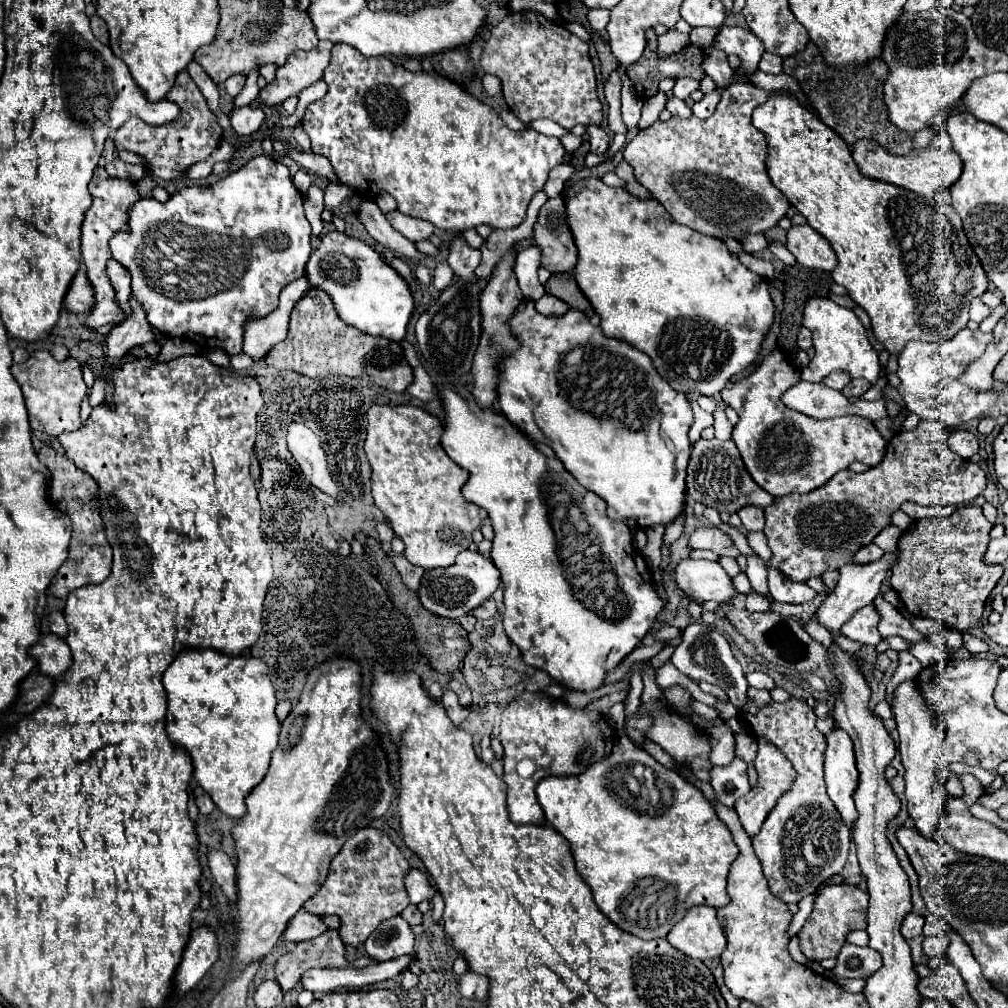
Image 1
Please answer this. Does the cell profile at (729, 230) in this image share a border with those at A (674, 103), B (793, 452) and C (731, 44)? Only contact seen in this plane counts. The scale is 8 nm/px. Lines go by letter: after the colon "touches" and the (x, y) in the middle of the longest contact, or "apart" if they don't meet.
A: touches (682, 117)
B: apart
C: touches (741, 81)

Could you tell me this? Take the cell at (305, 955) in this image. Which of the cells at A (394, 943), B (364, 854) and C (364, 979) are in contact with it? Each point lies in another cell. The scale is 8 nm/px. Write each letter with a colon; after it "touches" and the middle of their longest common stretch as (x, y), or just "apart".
A: touches (373, 958)
B: touches (341, 939)
C: touches (336, 968)

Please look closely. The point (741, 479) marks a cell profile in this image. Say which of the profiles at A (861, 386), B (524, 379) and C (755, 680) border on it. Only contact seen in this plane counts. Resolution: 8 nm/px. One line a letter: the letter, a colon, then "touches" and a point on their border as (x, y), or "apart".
A: apart
B: touches (686, 472)
C: apart

